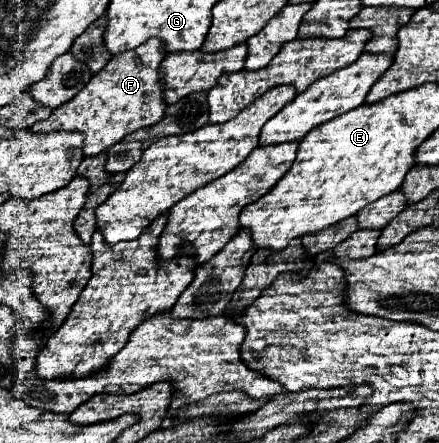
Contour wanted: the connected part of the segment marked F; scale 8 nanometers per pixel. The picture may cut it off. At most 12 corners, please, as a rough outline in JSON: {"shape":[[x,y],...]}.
{"shape":[[163,40],[113,56],[33,132],[83,132],[85,156],[157,124]]}

